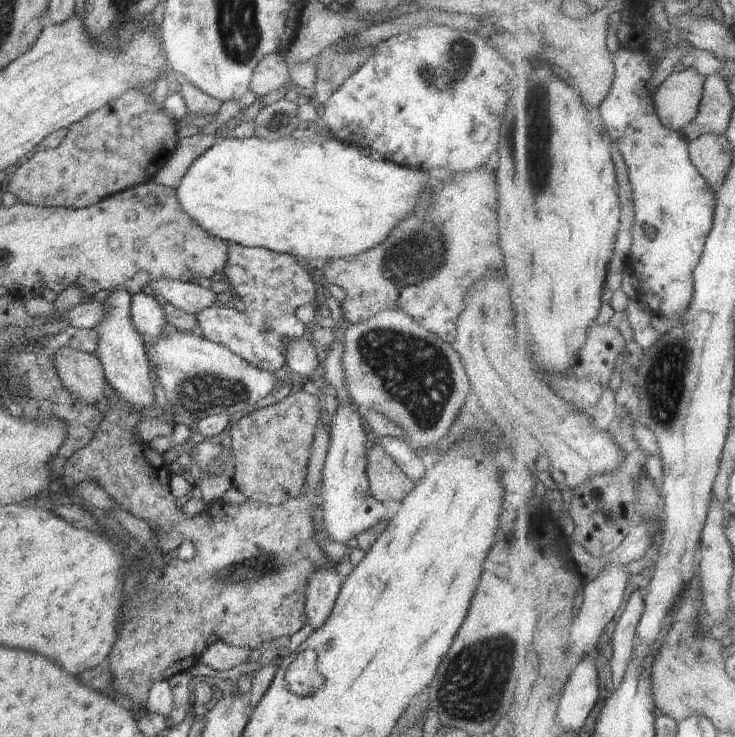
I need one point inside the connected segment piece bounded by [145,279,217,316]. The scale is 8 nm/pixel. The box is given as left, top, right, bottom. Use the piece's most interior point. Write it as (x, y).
(188, 296)

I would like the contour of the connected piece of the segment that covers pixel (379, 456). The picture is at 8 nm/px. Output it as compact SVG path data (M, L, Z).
M370 444L367 451L366 474L369 491L381 503L394 500L398 504L415 487L380 444Z

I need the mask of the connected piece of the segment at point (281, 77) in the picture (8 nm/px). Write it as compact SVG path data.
M282 52L272 53L261 60L251 76L250 88L257 98L288 88L291 78Z

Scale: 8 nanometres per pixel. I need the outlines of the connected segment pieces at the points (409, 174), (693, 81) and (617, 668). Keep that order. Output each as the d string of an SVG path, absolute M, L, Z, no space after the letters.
M311 134L300 138L290 136L277 141L262 140L254 136L247 139L225 137L220 143L209 148L193 162L180 186L175 189L175 193L182 210L190 218L193 218L202 228L205 228L206 232L225 240L229 244L234 243L245 247L264 247L271 251L292 255L297 259L322 258L322 260L328 260L354 257L381 245L388 238L388 235L415 210L419 203L419 195L428 186L428 180L430 180L428 171L406 168L391 163L385 158L383 160L380 160L380 158L372 160L372 158L363 155L358 148L335 139L332 134Z
M694 67L668 76L654 96L662 122L681 132L694 123L701 112L706 83L707 77Z
M636 591L627 603L620 620L617 622L612 640L614 646L612 673L614 674L615 688L620 688L627 677L629 664L635 655L639 626L646 609L645 598Z

